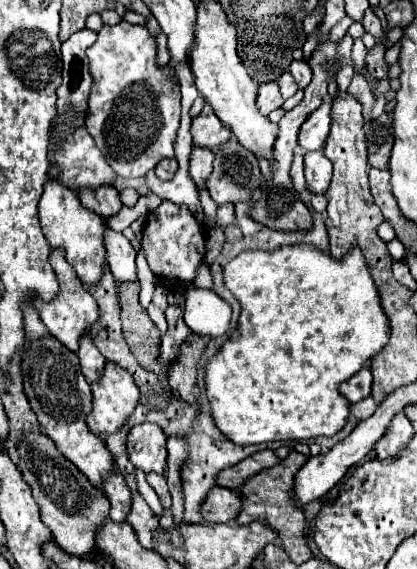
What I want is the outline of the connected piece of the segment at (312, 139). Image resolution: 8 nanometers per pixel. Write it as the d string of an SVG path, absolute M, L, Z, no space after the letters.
M325 100L309 118L303 122L299 130L299 146L303 152L321 150L321 144L325 144L325 136L329 134L329 100Z

